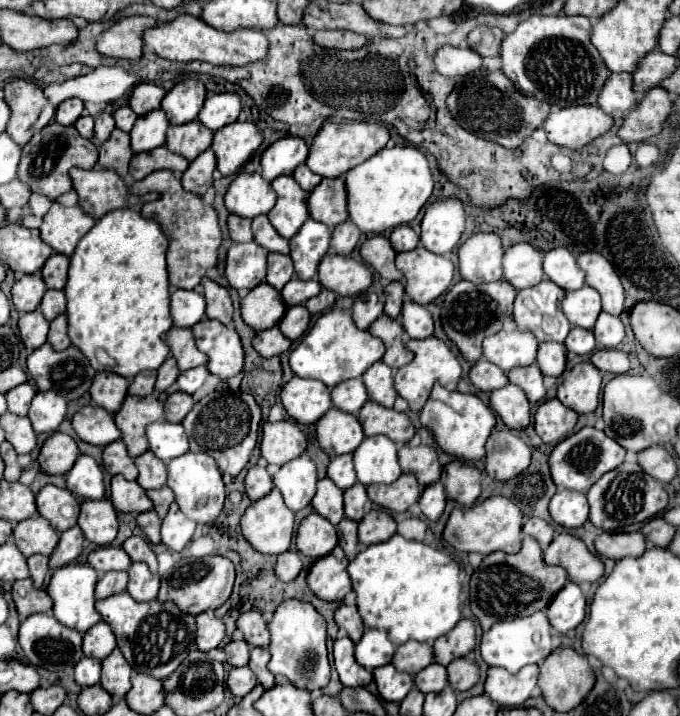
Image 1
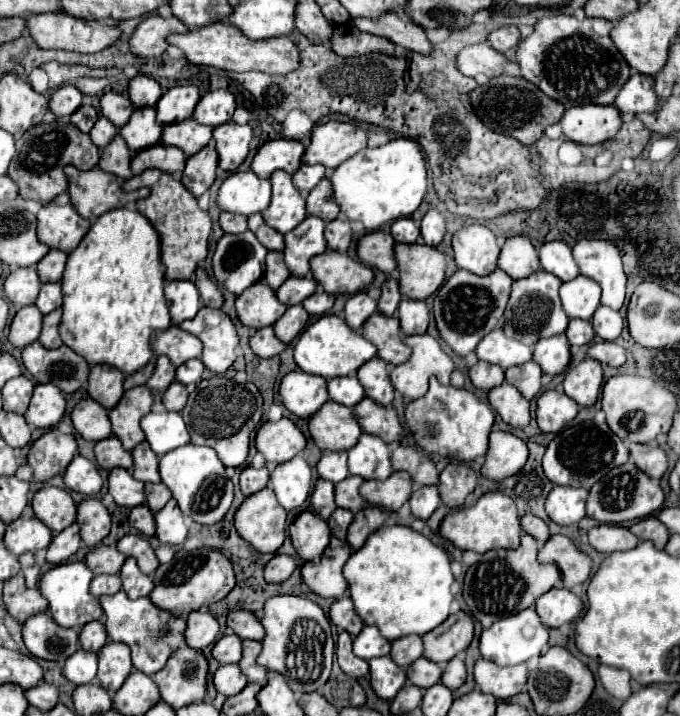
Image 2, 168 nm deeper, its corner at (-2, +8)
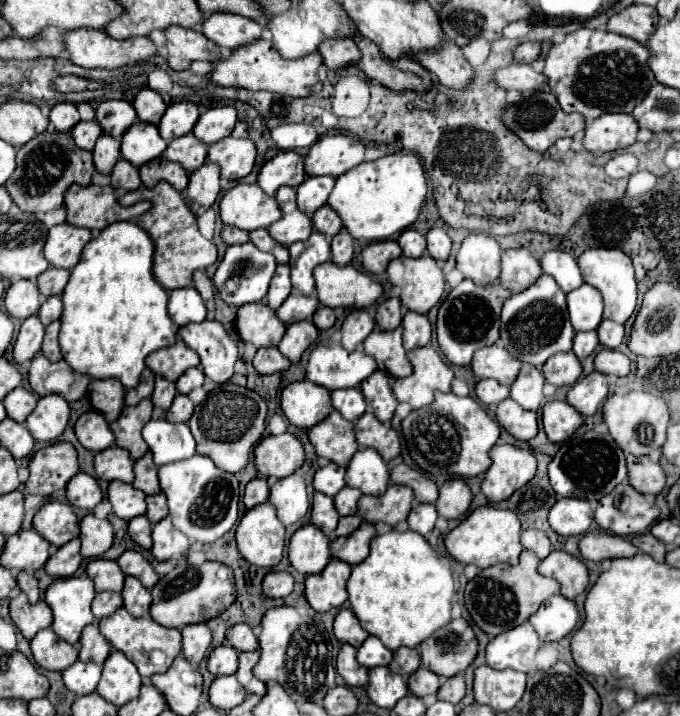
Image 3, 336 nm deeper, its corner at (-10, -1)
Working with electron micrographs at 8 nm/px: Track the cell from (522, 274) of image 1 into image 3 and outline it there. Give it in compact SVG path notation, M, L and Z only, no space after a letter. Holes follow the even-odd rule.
M510 248L502 252L500 284L512 292L522 292L532 286L542 274L540 262L526 248Z

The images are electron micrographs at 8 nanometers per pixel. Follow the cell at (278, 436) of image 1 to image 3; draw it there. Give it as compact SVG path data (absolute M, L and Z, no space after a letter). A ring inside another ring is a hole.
M284 432L280 436L262 438L254 448L254 458L256 458L256 468L264 476L284 478L302 466L304 448L294 434Z

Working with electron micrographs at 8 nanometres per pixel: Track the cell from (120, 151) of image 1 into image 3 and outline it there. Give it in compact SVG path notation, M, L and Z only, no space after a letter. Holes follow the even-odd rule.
M120 158L110 174L110 180L112 180L112 186L116 190L136 190L140 188L140 176L138 176L138 168L132 166L128 160Z

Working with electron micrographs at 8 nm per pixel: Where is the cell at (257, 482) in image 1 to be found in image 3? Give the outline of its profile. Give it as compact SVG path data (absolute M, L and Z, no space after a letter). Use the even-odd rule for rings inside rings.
M254 478L252 482L248 482L246 486L246 492L244 492L244 504L246 508L254 508L256 504L262 504L266 502L270 496L270 488L268 488L268 482L264 478Z

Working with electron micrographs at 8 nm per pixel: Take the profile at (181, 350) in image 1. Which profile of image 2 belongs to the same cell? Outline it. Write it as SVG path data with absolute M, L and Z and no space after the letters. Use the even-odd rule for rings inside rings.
M176 325L168 327L166 331L156 331L150 337L150 347L156 357L166 355L170 359L170 363L174 363L176 367L186 363L188 359L200 357L200 353L202 353L200 339L194 335L188 335L186 331L182 331Z

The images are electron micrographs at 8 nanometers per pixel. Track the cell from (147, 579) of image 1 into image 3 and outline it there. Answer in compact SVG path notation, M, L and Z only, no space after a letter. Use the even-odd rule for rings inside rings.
M126 576L124 590L122 590L122 598L124 598L124 606L126 606L126 610L130 610L134 616L148 614L150 604L152 604L150 590L144 588L142 582L136 580L134 576Z

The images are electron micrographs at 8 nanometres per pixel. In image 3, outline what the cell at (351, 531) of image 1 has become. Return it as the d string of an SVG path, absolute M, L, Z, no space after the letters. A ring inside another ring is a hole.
M358 514L354 516L346 516L346 518L340 518L338 522L338 528L336 528L336 536L350 536L358 526L360 526L362 518Z

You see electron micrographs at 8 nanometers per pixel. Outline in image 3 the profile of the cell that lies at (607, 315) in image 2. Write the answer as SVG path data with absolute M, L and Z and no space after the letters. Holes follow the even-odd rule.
M602 320L602 324L598 326L598 336L602 346L616 350L624 342L624 324L618 324L614 320Z

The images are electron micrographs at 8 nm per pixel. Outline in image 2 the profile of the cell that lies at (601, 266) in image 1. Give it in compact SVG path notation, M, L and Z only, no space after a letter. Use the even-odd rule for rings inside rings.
M582 239L574 245L572 253L580 275L594 279L602 287L602 305L618 311L626 295L626 275L618 247L604 239Z

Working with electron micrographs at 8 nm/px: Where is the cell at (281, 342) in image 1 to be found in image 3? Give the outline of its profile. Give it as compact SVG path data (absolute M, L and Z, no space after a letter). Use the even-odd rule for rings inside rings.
M272 346L272 348L260 348L252 364L260 374L274 374L284 372L290 366L290 360L276 346Z

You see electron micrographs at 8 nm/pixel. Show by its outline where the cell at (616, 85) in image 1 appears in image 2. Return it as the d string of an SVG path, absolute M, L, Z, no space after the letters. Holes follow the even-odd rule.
M634 71L618 93L614 105L622 113L656 113L660 99L654 95L654 77Z

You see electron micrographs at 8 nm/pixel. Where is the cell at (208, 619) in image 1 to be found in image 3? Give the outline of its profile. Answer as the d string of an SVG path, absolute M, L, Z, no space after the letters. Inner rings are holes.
M206 622L190 624L182 630L182 654L190 664L198 666L204 656L208 656L212 646L212 630L206 626Z

